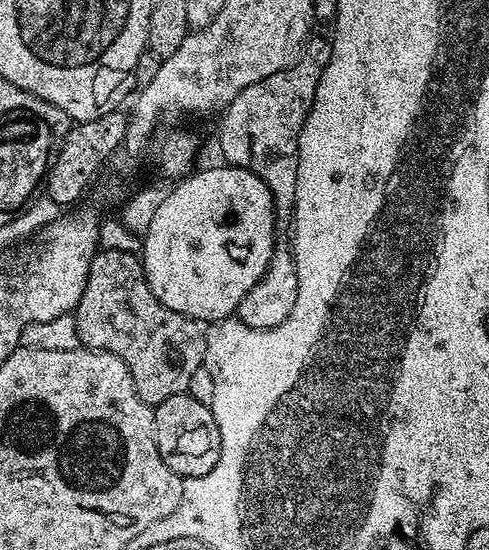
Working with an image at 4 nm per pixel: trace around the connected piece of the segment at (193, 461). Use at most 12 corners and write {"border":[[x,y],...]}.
{"border":[[188,391],[154,406],[160,459],[177,477],[220,459],[209,405]]}

